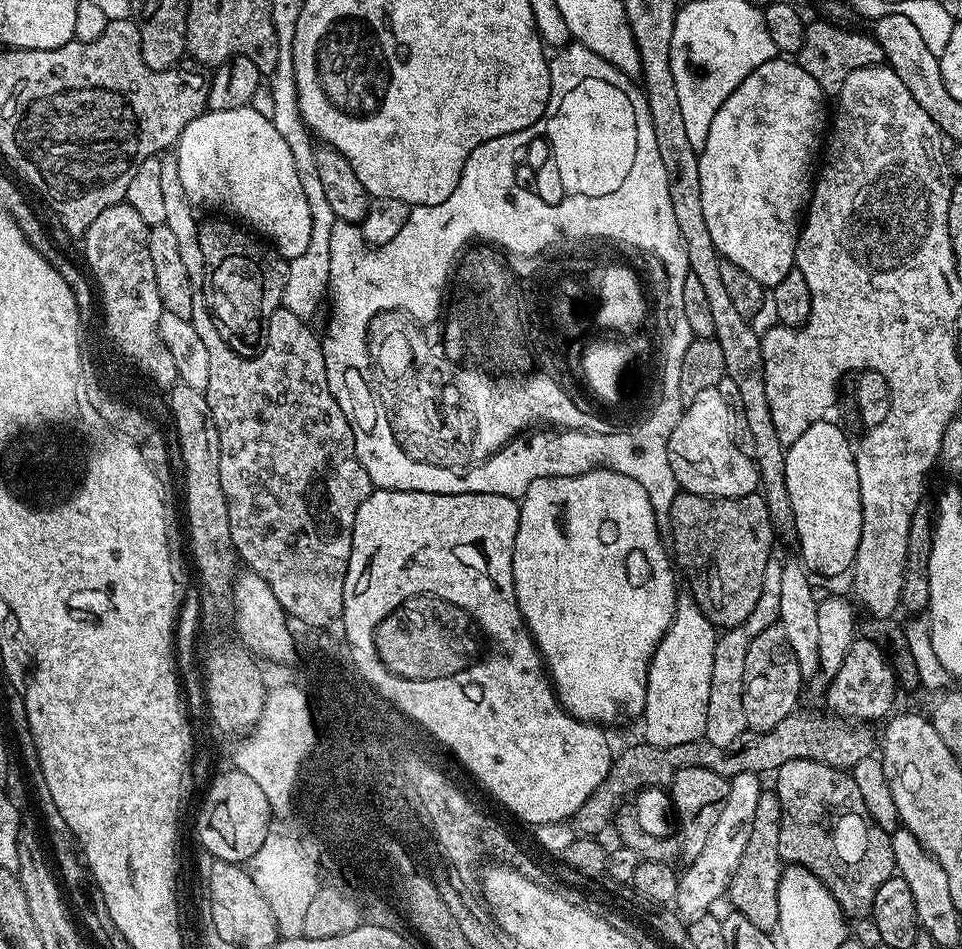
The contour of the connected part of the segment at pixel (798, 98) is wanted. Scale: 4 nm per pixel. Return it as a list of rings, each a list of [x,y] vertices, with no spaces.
[[[777,58],[771,60],[769,64],[758,66],[751,72],[738,86],[738,90],[734,90],[734,94],[730,94],[730,98],[726,98],[726,102],[722,102],[718,114],[714,114],[714,122],[710,122],[710,134],[706,138],[703,148],[699,149],[702,214],[706,217],[710,238],[714,238],[714,246],[727,263],[742,266],[742,270],[746,270],[746,274],[750,274],[750,278],[754,278],[754,282],[763,284],[768,290],[775,288],[778,282],[782,282],[782,278],[786,278],[786,274],[790,274],[790,270],[796,263],[796,237],[800,235],[802,217],[805,215],[812,195],[814,169],[817,167],[818,157],[822,152],[822,137],[825,135],[826,125],[830,120],[829,109],[828,112],[824,109],[826,97],[824,91],[818,86],[818,82],[814,82],[814,78],[810,78],[810,74],[806,74],[806,70],[802,70],[799,63],[792,61],[791,64],[788,60],[791,59]]]

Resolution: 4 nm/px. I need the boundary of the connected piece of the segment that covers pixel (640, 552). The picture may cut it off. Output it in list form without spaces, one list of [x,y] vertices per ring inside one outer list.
[[[594,466],[589,472],[581,476],[543,476],[524,491],[519,501],[520,517],[518,530],[514,534],[514,562],[512,563],[512,577],[514,578],[514,594],[518,602],[518,610],[524,615],[524,624],[532,636],[535,647],[540,649],[542,663],[548,670],[556,698],[560,705],[571,716],[579,720],[586,720],[589,724],[620,724],[623,720],[632,720],[641,715],[646,702],[646,682],[648,681],[648,667],[652,661],[654,650],[658,642],[668,632],[670,622],[676,613],[676,580],[678,572],[670,559],[669,549],[660,541],[660,528],[656,525],[658,513],[650,506],[650,498],[634,478],[626,478],[624,472],[615,472],[609,468]]]

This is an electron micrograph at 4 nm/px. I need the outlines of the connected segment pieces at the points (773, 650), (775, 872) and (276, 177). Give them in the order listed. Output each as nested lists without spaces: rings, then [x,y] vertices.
[[[777,622],[774,626],[766,626],[754,642],[750,642],[750,651],[746,653],[746,674],[744,675],[744,693],[742,694],[742,710],[746,710],[748,728],[754,732],[765,732],[791,712],[797,711],[800,700],[800,683],[802,677],[798,658],[794,658],[794,649],[786,639],[786,630]]]
[[[761,791],[758,798],[758,810],[754,810],[748,845],[732,874],[732,880],[728,883],[728,891],[726,893],[726,900],[732,903],[731,907],[735,911],[742,913],[746,918],[750,918],[750,922],[754,922],[754,926],[758,926],[758,930],[771,933],[775,933],[780,927],[778,922],[778,882],[780,881],[780,873],[782,871],[782,861],[778,854],[779,829],[780,800],[776,796],[775,791]]]
[[[254,109],[204,111],[182,130],[174,155],[182,190],[197,209],[213,208],[213,213],[237,216],[232,218],[253,224],[255,231],[287,261],[298,258],[310,246],[312,211],[290,146],[286,146],[272,122]]]

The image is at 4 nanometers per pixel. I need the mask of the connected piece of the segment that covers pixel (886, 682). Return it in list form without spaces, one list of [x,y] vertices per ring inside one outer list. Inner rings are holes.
[[[863,638],[853,640],[850,650],[846,650],[846,658],[842,661],[838,674],[831,676],[827,684],[828,704],[832,707],[829,709],[835,715],[853,722],[883,721],[893,711],[892,703],[896,700],[896,692],[898,693],[896,676],[887,660],[878,646],[874,646],[874,642]]]

